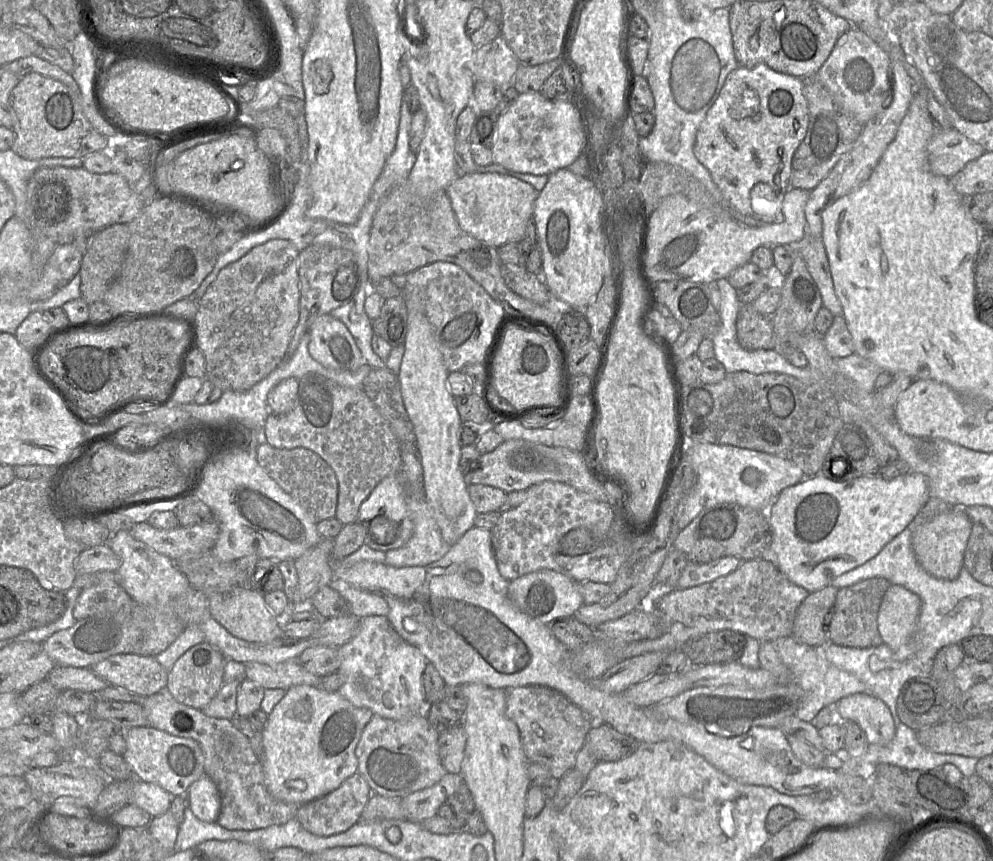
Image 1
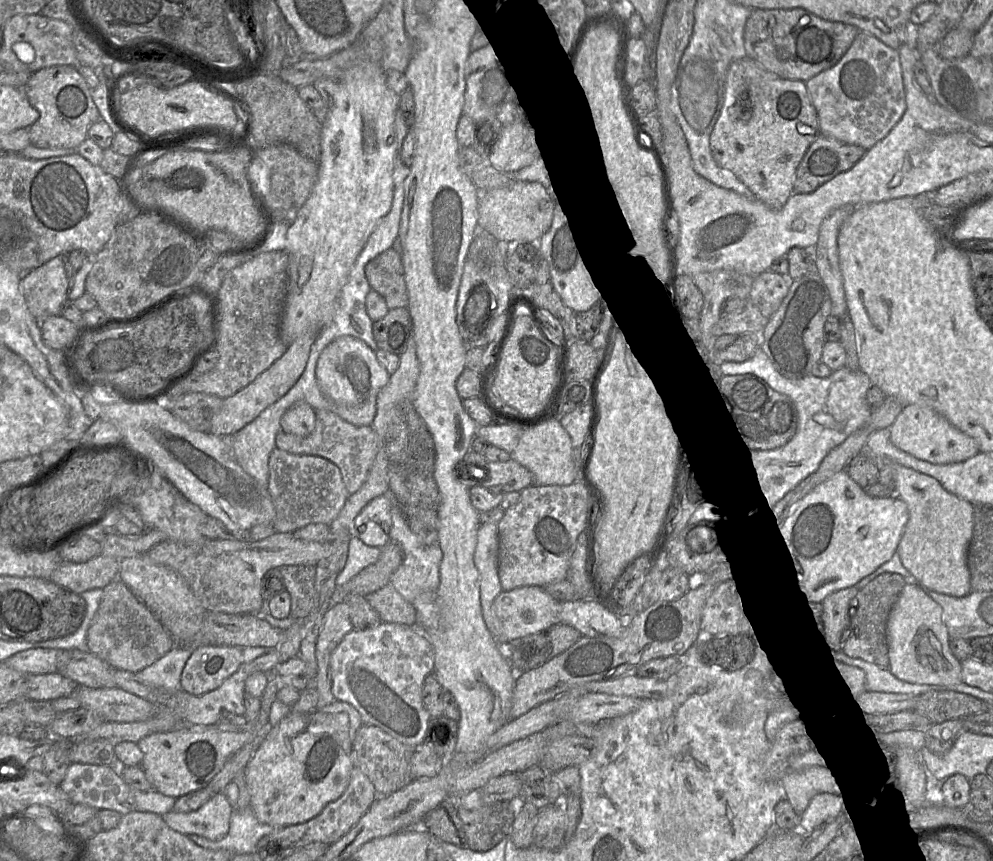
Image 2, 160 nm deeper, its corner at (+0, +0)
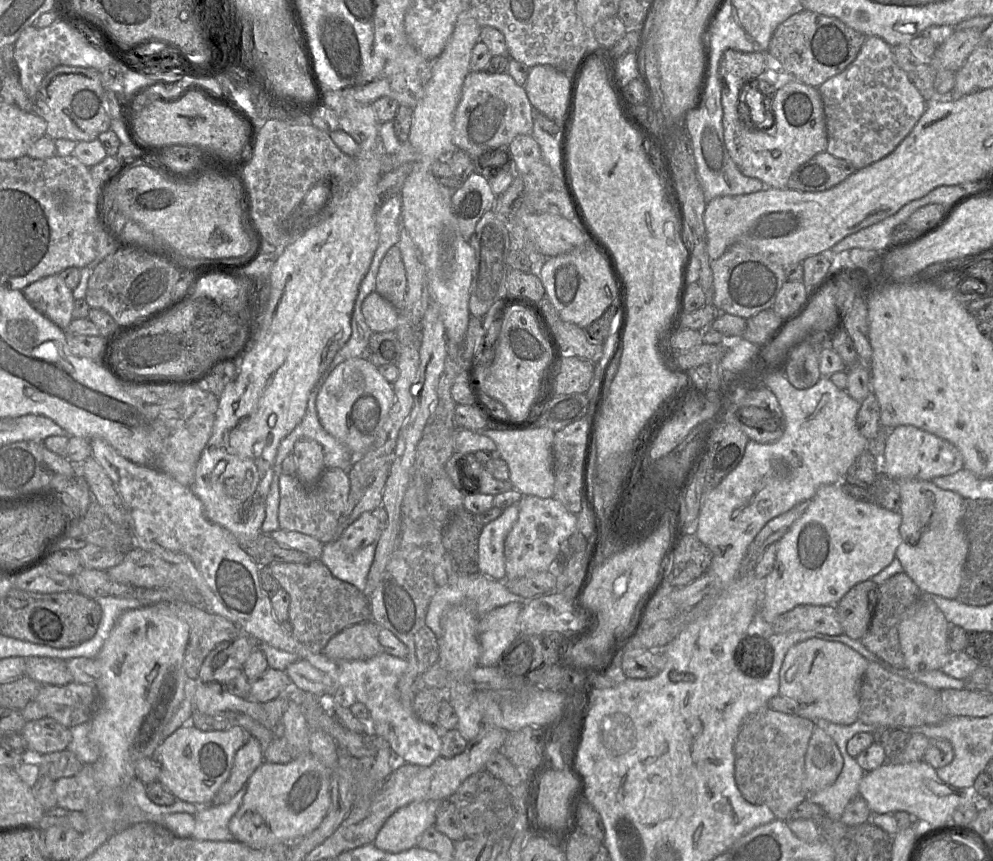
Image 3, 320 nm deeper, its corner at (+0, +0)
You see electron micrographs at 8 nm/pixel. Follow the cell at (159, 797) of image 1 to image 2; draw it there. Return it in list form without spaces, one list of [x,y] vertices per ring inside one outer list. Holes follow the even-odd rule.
[[[71,763],[60,787],[73,804],[85,804],[97,810],[114,810],[121,815],[135,811],[131,788],[109,766]]]

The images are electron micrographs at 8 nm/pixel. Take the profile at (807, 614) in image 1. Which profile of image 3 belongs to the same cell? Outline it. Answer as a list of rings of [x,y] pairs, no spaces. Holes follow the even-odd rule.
[[[871,579],[860,582],[835,605],[845,635],[860,640],[866,634],[877,602],[877,588]]]

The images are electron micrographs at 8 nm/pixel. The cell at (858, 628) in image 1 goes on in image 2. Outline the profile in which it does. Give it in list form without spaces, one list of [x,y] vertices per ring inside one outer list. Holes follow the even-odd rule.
[[[884,572],[859,589],[853,603],[856,609],[849,619],[848,627],[844,629],[842,648],[860,655],[868,662],[874,663],[881,668],[889,668],[886,642],[887,620],[906,583],[902,575]]]

